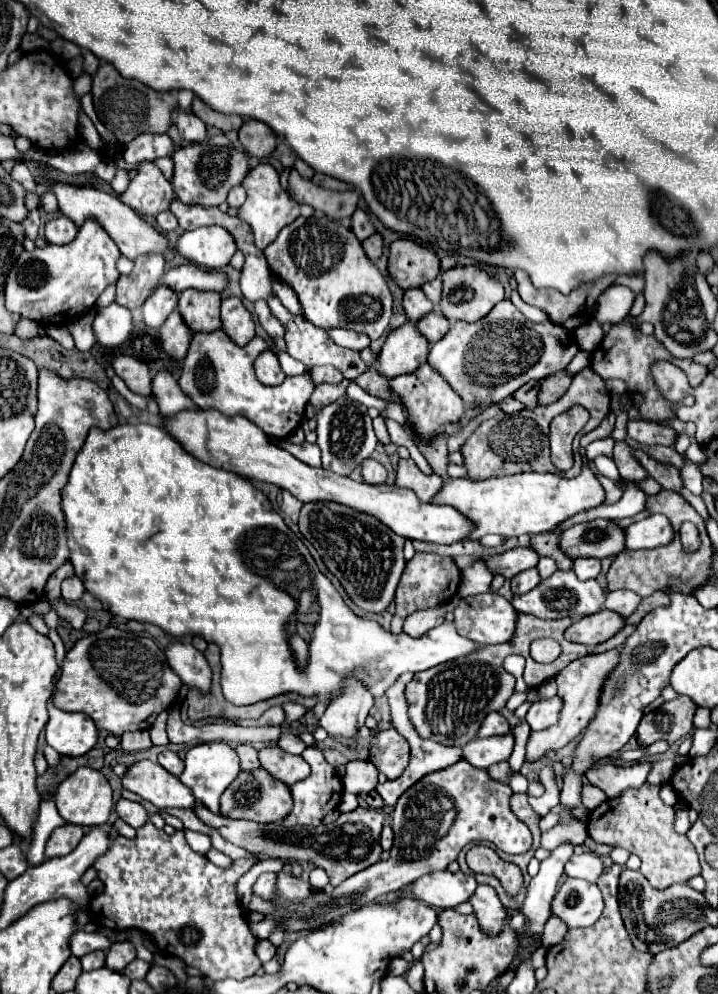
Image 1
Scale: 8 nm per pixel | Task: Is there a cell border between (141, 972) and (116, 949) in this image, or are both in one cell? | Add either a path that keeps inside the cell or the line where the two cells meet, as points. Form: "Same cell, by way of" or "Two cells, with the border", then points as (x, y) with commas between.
Two cells, with the border (122, 972), (127, 967), (127, 964), (130, 964), (131, 962), (133, 962), (133, 960), (136, 960), (137, 958)

